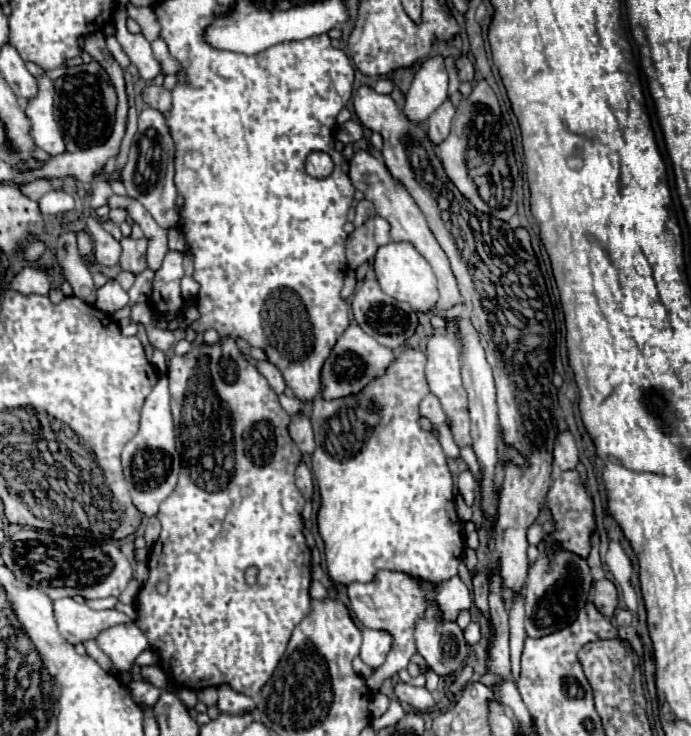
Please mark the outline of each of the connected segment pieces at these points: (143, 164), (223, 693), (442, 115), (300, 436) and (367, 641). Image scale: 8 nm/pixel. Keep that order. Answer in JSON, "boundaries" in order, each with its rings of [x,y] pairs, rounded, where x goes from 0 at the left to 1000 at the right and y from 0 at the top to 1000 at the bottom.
{"boundaries":[[[[211,145],[200,156],[200,181],[194,183],[191,200],[188,200],[188,216],[177,232],[177,243],[182,251],[182,262],[200,273],[217,287],[223,300],[246,311],[258,303],[258,287],[255,287],[255,251],[252,251],[252,192],[246,186],[243,170],[237,164],[237,156],[226,148]]],[[[321,931],[315,933],[315,963],[330,971],[350,971],[350,969],[368,969],[370,958],[362,947],[336,939],[330,931]]],[[[645,135],[616,164],[616,175],[622,181],[622,189],[628,194],[640,194],[645,189],[645,181],[651,181],[651,170],[654,170],[654,159],[657,159],[657,143],[651,135]]],[[[446,561],[423,564],[417,588],[425,596],[425,602],[437,610],[437,615],[454,615],[454,586],[452,586]]],[[[527,855],[527,871],[524,871],[524,885],[521,885],[524,898],[541,909],[550,906],[567,882],[567,868],[570,865],[562,857]]]]}

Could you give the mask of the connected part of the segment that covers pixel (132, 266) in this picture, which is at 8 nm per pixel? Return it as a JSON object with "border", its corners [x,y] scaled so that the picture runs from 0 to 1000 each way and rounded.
{"border":[[[179,322],[177,327],[177,349],[174,349],[174,363],[179,368],[188,368],[188,371],[203,371],[211,365],[211,336],[214,336],[214,327],[211,325],[188,325],[188,322]]]}

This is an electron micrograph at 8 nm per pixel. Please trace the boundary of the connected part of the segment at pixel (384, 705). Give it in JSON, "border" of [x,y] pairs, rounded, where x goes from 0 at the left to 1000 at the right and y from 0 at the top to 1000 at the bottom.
{"border":[[[541,942],[538,952],[535,952],[538,974],[553,974],[559,969],[559,963],[562,963],[562,955],[564,955],[564,950],[556,942]]]}

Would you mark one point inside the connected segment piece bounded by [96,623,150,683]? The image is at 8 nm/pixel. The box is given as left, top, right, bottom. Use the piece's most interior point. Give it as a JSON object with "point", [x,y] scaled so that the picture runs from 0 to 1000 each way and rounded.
{"point":[178,874]}

